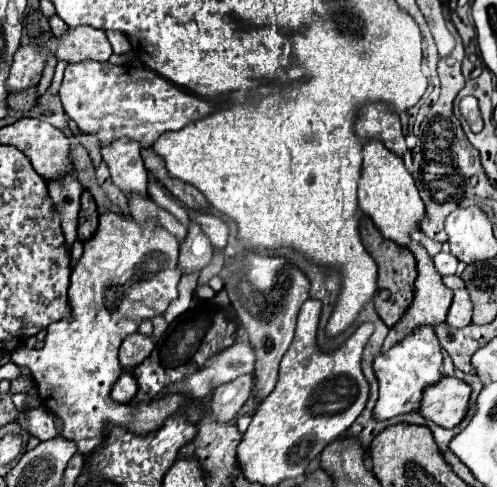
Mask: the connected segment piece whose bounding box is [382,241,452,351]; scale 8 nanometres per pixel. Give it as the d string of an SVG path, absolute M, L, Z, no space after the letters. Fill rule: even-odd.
M412 241L412 253L414 253L416 263L418 263L416 265L418 277L414 281L414 299L412 299L410 307L406 309L406 313L402 315L402 319L386 335L382 351L388 351L390 347L394 347L400 339L404 339L404 335L408 335L418 325L436 325L436 323L446 321L446 313L448 313L448 307L450 307L450 301L452 301L452 291L442 283L442 275L436 271L432 257L428 255L428 251L418 241Z

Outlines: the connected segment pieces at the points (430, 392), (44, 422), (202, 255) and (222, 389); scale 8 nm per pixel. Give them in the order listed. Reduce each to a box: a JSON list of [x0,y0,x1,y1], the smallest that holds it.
[[420,377,470,427],[18,407,58,441],[180,221,212,273],[210,375,254,423]]

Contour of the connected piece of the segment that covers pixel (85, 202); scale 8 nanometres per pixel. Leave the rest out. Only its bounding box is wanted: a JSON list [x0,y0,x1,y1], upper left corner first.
[78,191,98,241]

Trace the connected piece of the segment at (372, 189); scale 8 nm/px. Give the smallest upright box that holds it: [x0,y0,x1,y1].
[358,139,424,245]

